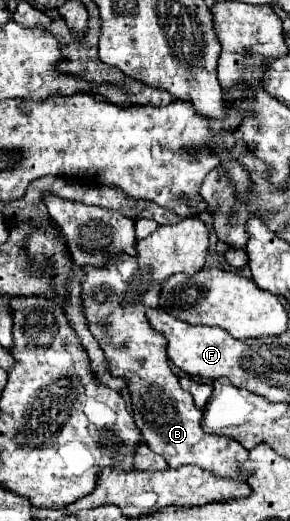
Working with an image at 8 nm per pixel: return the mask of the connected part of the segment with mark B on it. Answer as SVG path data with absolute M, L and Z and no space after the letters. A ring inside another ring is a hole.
M186 218L174 226L160 226L160 230L152 236L138 240L138 254L134 258L118 256L120 260L116 260L114 256L100 268L84 266L86 280L82 282L82 306L84 316L88 318L88 330L104 350L110 373L124 378L128 384L134 406L134 422L150 450L164 456L170 468L196 464L212 470L214 474L224 470L226 476L234 476L238 462L248 458L248 450L228 436L206 434L202 430L202 410L196 408L192 396L180 388L178 376L170 370L166 358L164 336L156 334L148 326L146 318L146 308L158 306L158 294L164 278L170 278L176 272L188 272L188 276L192 276L205 265L209 235L209 229L200 222L200 218ZM126 260L132 264L132 270L122 274L120 262Z

